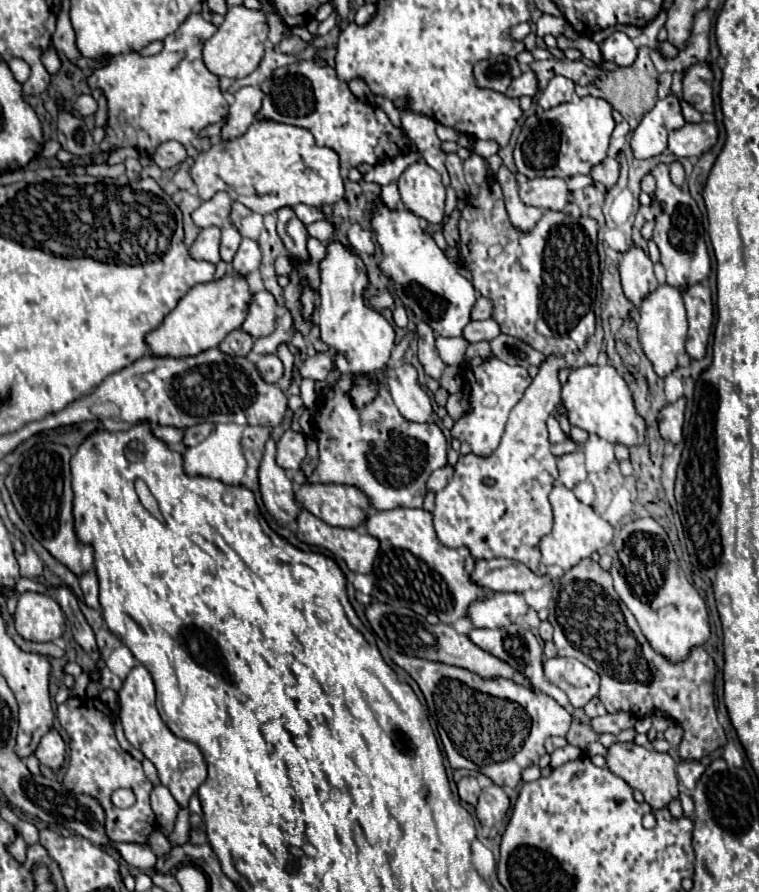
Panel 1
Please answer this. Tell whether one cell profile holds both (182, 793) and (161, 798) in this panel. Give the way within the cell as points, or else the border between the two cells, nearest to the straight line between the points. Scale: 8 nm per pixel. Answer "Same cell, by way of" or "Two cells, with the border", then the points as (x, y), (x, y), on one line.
Two cells, with the border (161, 783), (170, 790), (170, 794), (180, 805), (174, 831), (168, 837)

